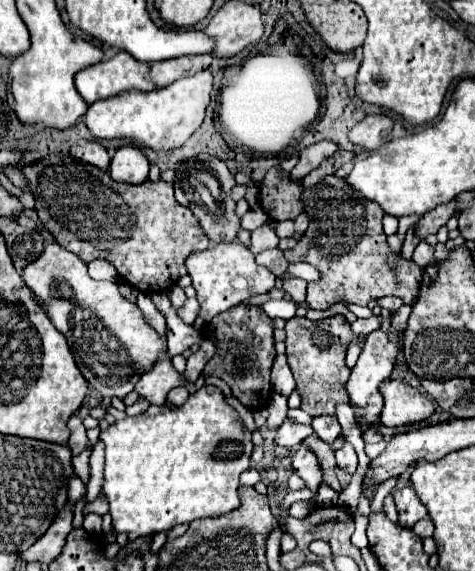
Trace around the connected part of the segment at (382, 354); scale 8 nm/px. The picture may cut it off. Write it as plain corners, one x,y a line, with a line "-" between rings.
390,328
390,336
386,336
382,330
374,330
366,336
366,344
364,344
364,350
356,362
356,366
352,368
352,374
350,374
350,380
346,384
346,390
350,392
350,402
354,406
360,406
364,410
358,410
366,424
372,424
374,418
380,414
382,410
382,394
378,390
378,386
390,376
394,364
396,364
396,354
398,354
398,336
396,336
396,330

